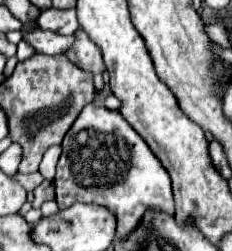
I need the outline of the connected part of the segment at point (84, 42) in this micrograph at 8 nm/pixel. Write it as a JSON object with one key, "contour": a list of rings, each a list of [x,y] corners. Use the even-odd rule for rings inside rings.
{"contour":[[[77,30],[75,36],[77,36],[77,44],[73,46],[73,52],[69,52],[67,58],[85,72],[103,74],[105,64],[101,58],[101,50],[89,40],[89,36],[85,36],[83,30]]]}

